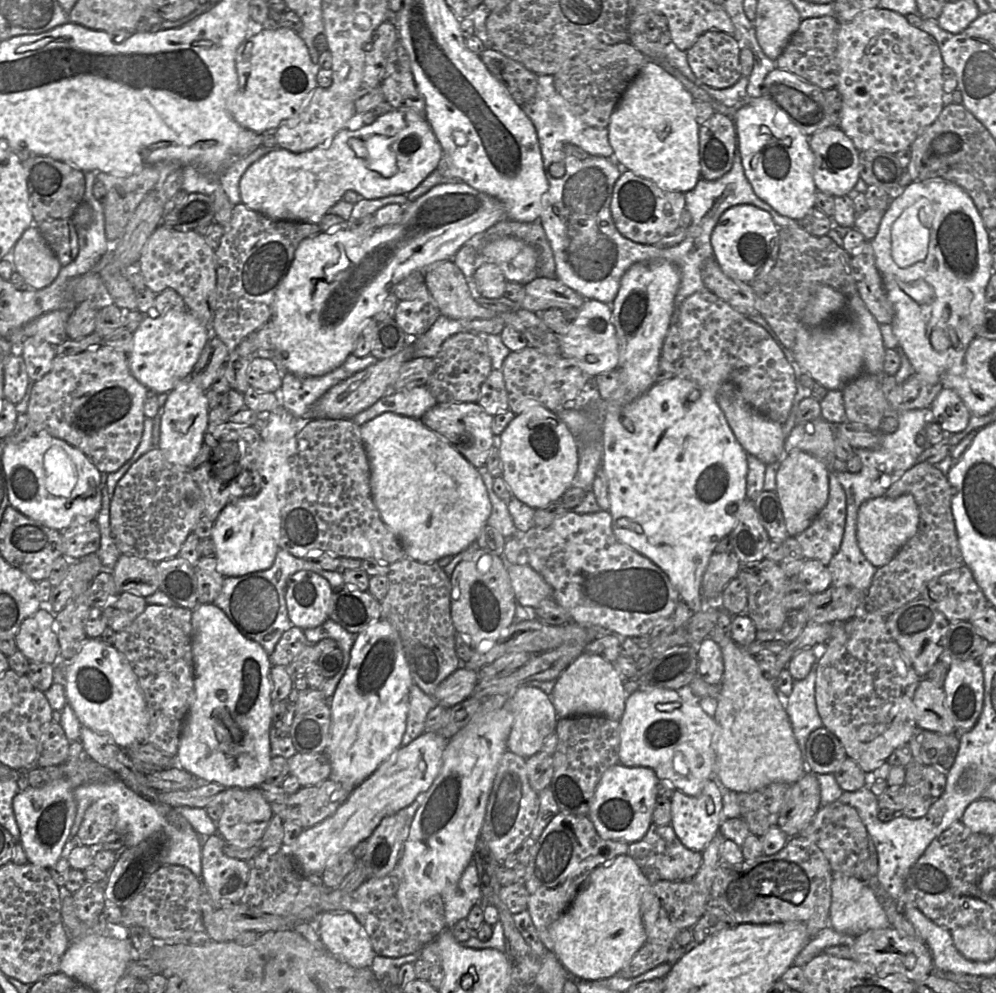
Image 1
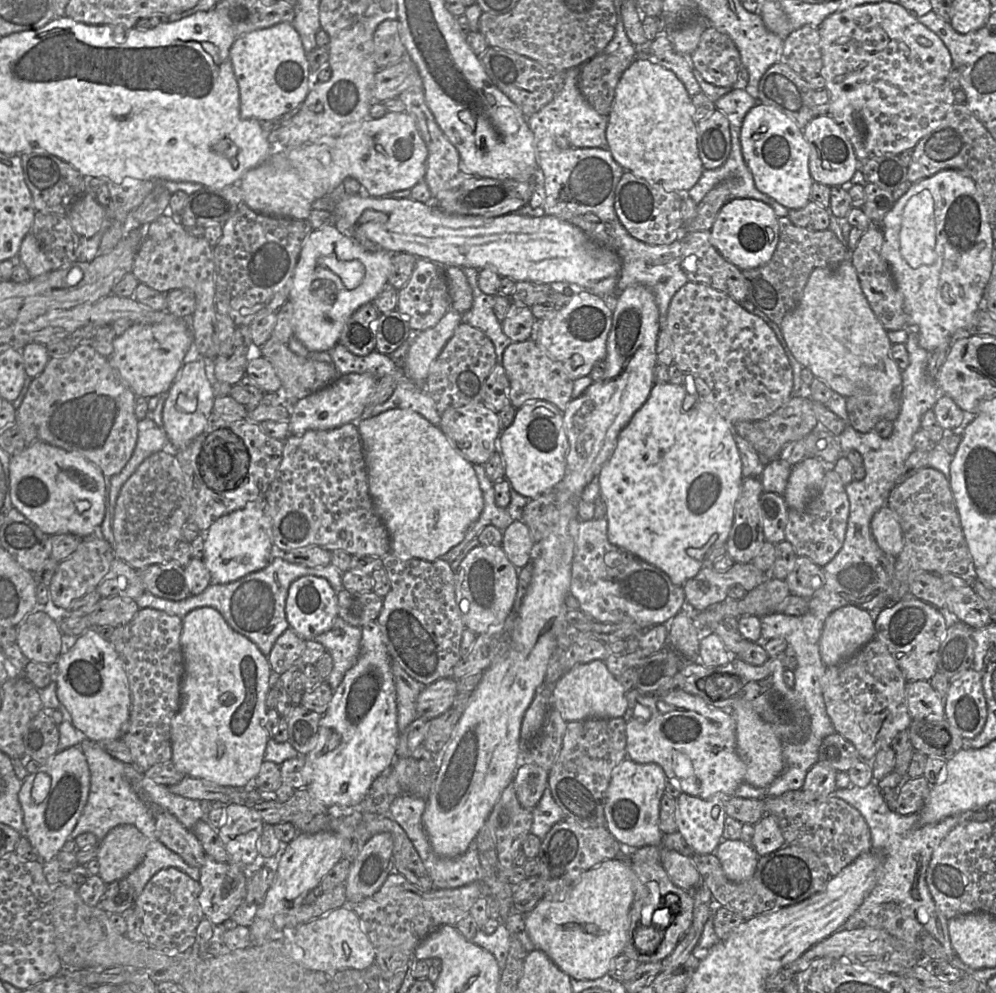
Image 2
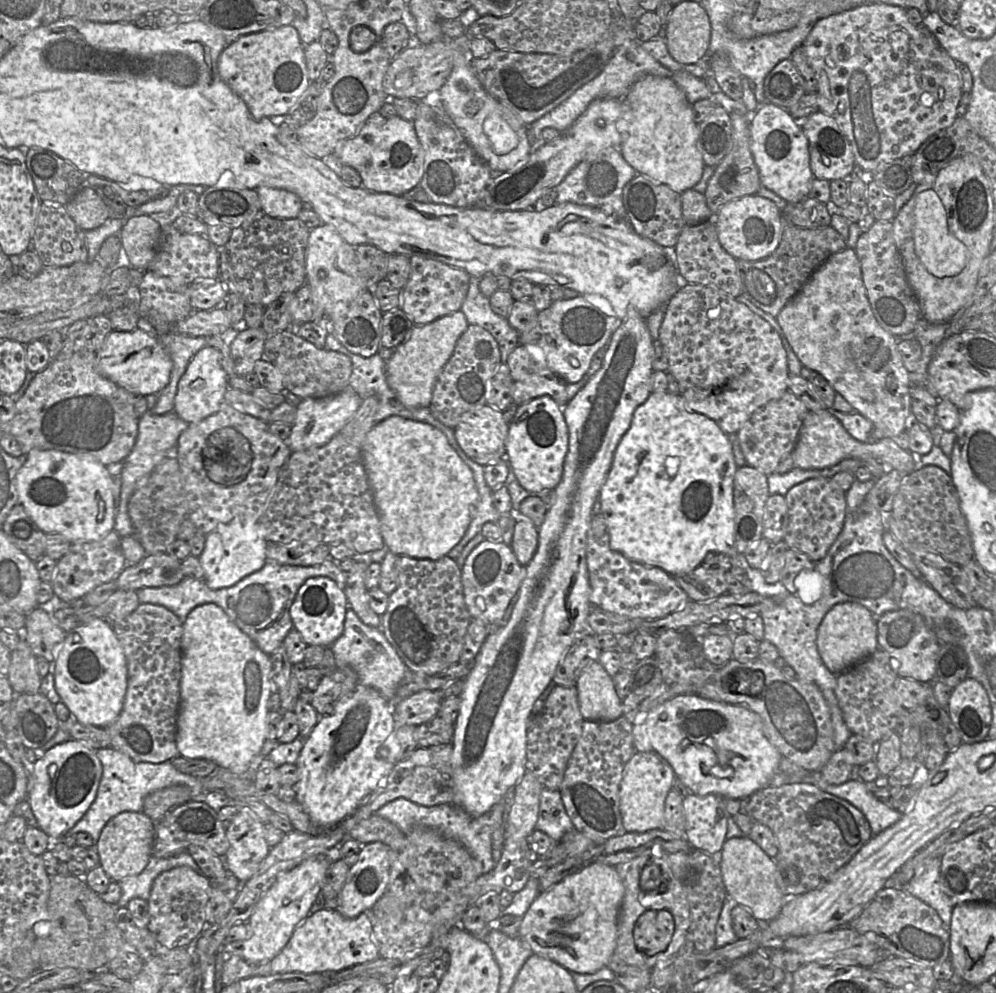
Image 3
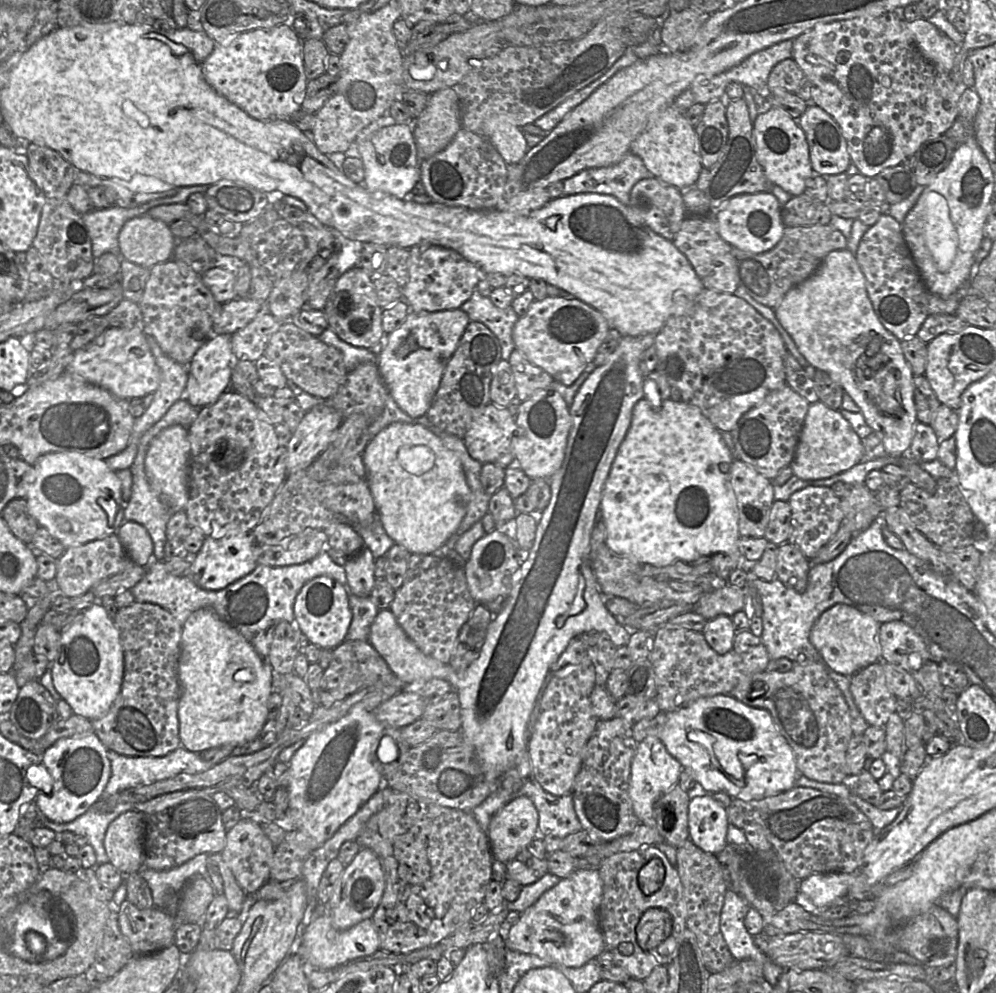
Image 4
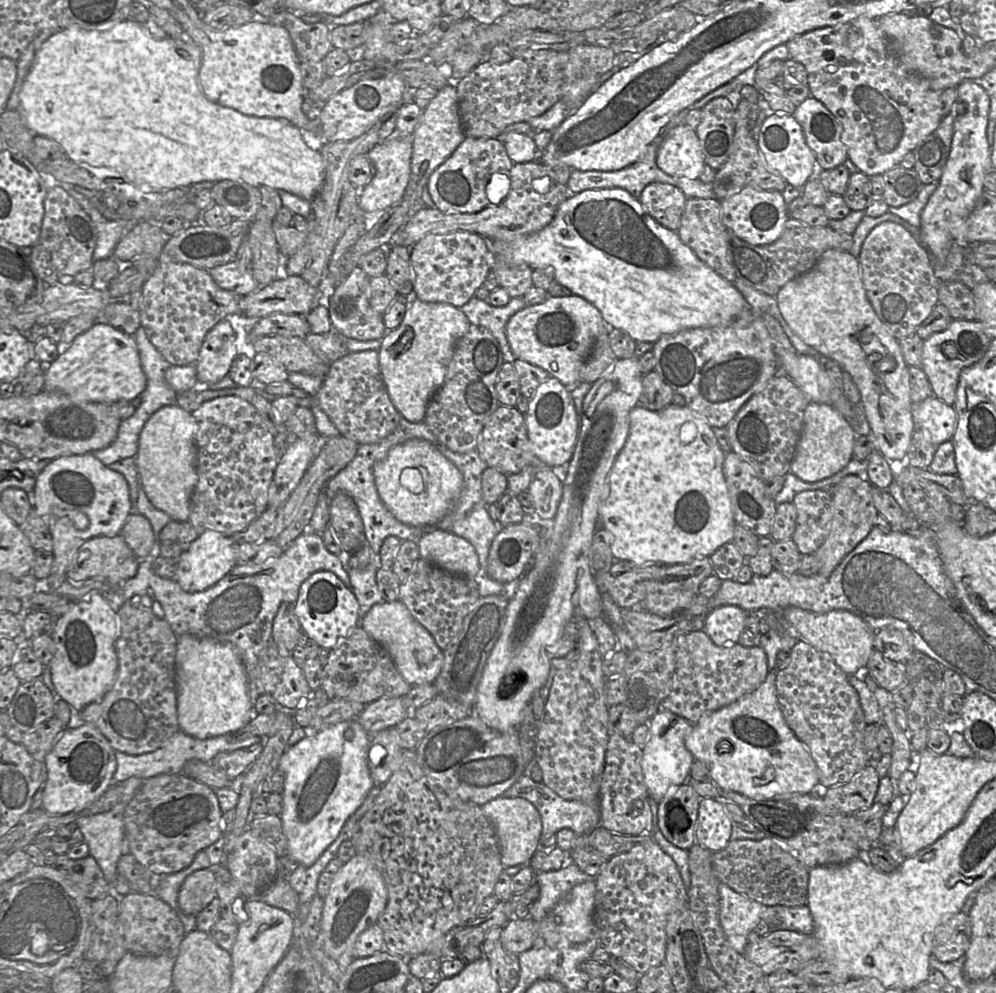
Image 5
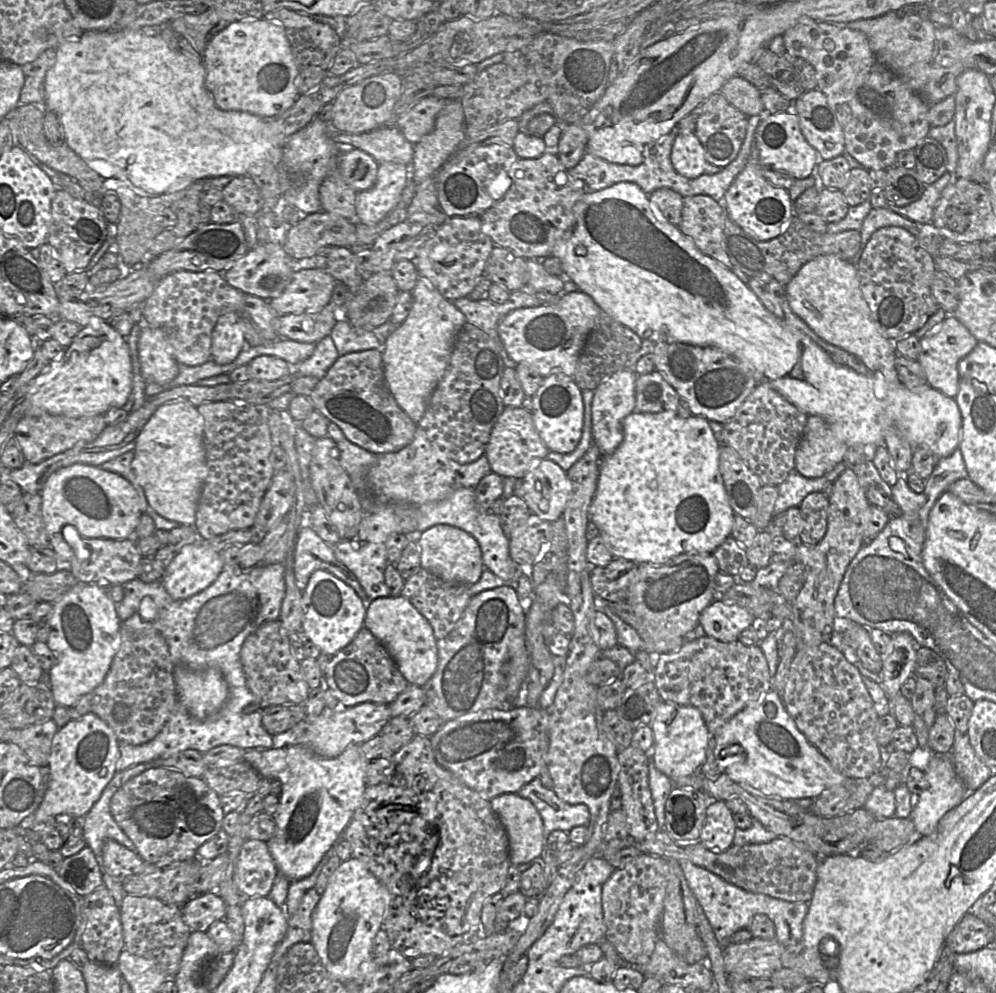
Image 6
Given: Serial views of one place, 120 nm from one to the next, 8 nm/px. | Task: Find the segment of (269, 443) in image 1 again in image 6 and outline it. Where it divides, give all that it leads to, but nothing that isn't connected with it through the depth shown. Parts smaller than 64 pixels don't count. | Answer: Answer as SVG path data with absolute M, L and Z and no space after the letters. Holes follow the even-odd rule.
M198 540L192 544L183 546L165 567L161 583L168 594L175 600L186 599L210 586L224 568L220 552L208 543Z

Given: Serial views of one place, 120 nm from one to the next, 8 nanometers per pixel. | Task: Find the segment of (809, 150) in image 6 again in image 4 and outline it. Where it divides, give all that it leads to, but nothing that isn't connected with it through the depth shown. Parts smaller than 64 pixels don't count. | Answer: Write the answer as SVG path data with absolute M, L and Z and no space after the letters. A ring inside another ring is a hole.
M772 107L768 112L757 116L753 129L756 158L768 180L792 196L803 194L807 180L813 179L813 176L806 135L797 120L783 109Z

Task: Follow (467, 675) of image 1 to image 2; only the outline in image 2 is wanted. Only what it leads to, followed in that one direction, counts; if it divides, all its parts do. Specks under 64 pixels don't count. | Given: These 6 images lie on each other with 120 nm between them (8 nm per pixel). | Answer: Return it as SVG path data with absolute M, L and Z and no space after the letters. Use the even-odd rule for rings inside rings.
M452 677L425 686L417 698L417 717L431 720L441 715L452 707L457 694L457 680Z

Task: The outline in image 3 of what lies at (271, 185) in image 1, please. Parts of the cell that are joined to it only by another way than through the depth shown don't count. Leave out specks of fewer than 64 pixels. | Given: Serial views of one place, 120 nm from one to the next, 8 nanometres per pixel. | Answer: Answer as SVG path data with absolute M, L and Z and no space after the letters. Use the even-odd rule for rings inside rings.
M396 115L382 125L365 122L355 135L344 141L340 160L358 171L364 189L401 196L420 184L424 151L413 123ZM261 186L255 189L261 203L261 210L272 218L297 218L302 210L303 201L294 193Z

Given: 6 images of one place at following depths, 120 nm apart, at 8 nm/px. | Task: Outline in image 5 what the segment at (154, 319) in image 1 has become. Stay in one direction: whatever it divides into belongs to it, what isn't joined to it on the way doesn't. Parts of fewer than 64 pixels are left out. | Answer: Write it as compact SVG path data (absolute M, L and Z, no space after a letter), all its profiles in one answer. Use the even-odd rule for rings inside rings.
M96 322L87 332L78 336L70 347L60 354L45 368L44 389L66 394L78 402L116 404L120 401L132 401L143 394L147 386L147 379L142 369L136 340L113 326Z

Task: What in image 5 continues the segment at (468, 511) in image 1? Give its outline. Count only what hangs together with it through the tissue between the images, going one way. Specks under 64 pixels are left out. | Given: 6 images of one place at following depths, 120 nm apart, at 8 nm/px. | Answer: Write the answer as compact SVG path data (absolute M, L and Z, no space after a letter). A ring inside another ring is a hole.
M410 439L393 446L373 469L378 494L393 516L415 527L435 527L458 500L463 477L458 468L429 441Z

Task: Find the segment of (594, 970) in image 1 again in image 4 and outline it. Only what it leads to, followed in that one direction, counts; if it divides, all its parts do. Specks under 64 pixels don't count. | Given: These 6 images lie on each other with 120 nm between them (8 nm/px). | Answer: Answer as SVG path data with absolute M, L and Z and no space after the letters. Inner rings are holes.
M598 869L572 872L521 913L518 922L510 927L505 941L507 948L568 967L583 966L606 948L598 920L602 894Z

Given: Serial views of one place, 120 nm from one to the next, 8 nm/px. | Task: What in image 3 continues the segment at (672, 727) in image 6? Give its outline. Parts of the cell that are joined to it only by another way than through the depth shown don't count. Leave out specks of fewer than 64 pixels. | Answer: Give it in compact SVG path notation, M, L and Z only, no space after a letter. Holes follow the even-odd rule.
M636 751L627 762L619 790L619 808L626 832L663 829L664 806L675 772L669 762L655 751Z

